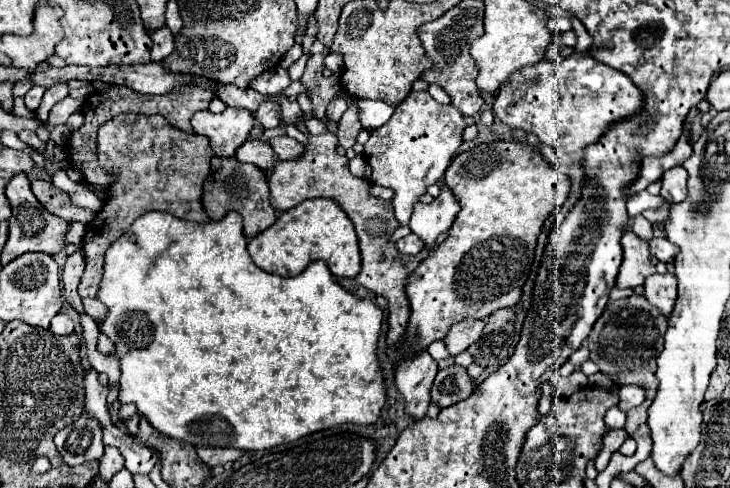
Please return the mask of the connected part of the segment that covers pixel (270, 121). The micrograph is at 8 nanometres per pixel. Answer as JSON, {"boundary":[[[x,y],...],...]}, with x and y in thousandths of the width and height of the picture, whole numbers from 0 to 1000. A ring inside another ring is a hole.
{"boundary":[[[366,203],[355,215],[355,223],[349,227],[349,240],[363,264],[382,260],[382,252],[385,252],[385,215],[374,203]]]}

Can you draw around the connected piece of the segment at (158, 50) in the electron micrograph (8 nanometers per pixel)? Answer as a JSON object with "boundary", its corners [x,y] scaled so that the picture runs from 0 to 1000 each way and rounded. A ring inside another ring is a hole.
{"boundary":[[[229,51],[212,59],[207,68],[210,80],[210,100],[207,100],[207,125],[221,125],[237,105],[237,72]]]}

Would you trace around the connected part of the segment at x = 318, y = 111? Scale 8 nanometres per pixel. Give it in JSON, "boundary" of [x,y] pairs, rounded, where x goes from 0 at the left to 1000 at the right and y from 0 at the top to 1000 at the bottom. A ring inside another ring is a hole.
{"boundary":[[[442,113],[423,117],[421,141],[418,141],[415,158],[412,158],[412,170],[421,182],[423,203],[429,211],[429,236],[448,256],[448,268],[462,273],[464,252],[451,252],[445,244],[445,215],[442,215],[442,207],[453,207],[467,186],[467,174],[464,174],[464,162],[459,162],[459,158],[442,158],[440,154],[442,121],[445,121]]]}

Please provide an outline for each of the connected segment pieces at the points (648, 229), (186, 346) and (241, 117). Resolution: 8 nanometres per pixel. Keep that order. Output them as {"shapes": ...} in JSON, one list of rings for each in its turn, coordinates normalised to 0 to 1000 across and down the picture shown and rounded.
{"shapes":[[[[873,441],[873,445],[867,445],[864,473],[867,473],[873,486],[884,490],[884,494],[889,494],[889,490],[895,486],[895,465],[892,465],[892,457],[889,457],[889,453],[886,453],[881,441]]],[[[207,432],[182,453],[174,477],[166,490],[158,490],[149,514],[144,518],[141,568],[136,580],[133,613],[149,629],[149,645],[136,666],[136,678],[144,682],[158,703],[158,723],[149,732],[163,736],[166,744],[166,801],[163,826],[182,826],[188,846],[201,855],[201,863],[223,891],[256,904],[262,912],[278,916],[322,916],[336,924],[355,924],[371,920],[385,908],[404,904],[421,887],[451,879],[467,867],[492,867],[508,871],[516,863],[522,834],[527,826],[527,789],[525,764],[519,756],[519,740],[514,727],[516,695],[522,682],[522,654],[525,637],[511,625],[505,613],[486,609],[484,600],[473,596],[464,580],[456,576],[453,555],[448,555],[445,535],[429,535],[412,564],[404,568],[385,568],[366,555],[358,555],[338,518],[338,488],[333,477],[333,445],[325,432],[314,432],[300,453],[281,453],[281,457],[253,457],[253,449],[242,449],[226,432]]],[[[311,219],[305,232],[270,227],[262,244],[264,268],[289,285],[289,301],[300,322],[322,318],[325,301],[344,277],[349,240],[341,223]]]]}

